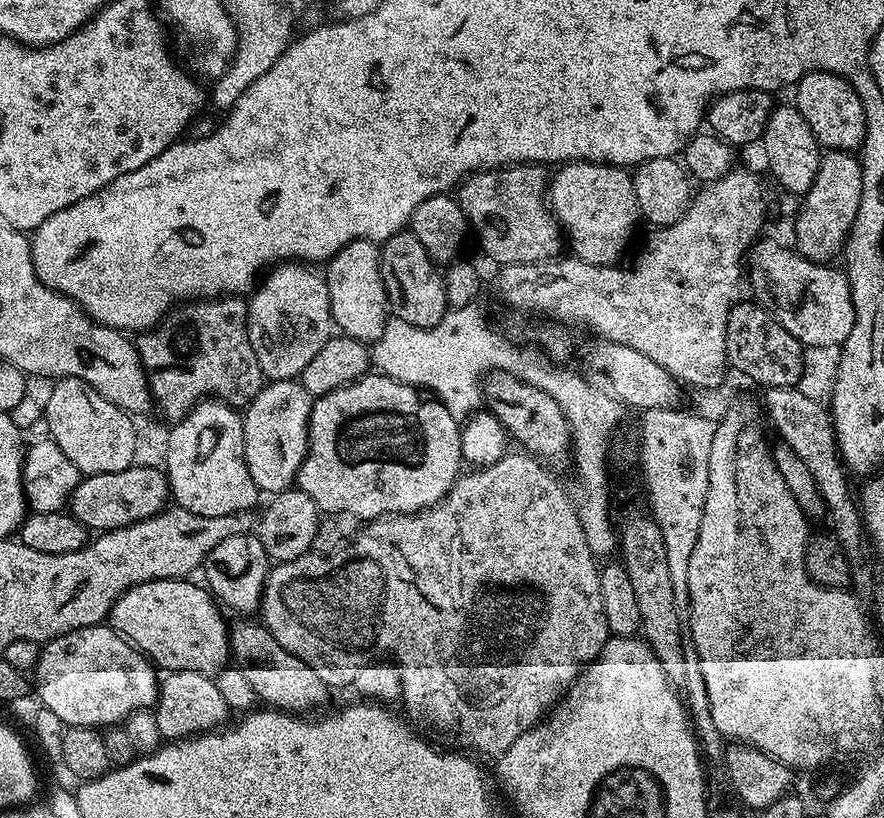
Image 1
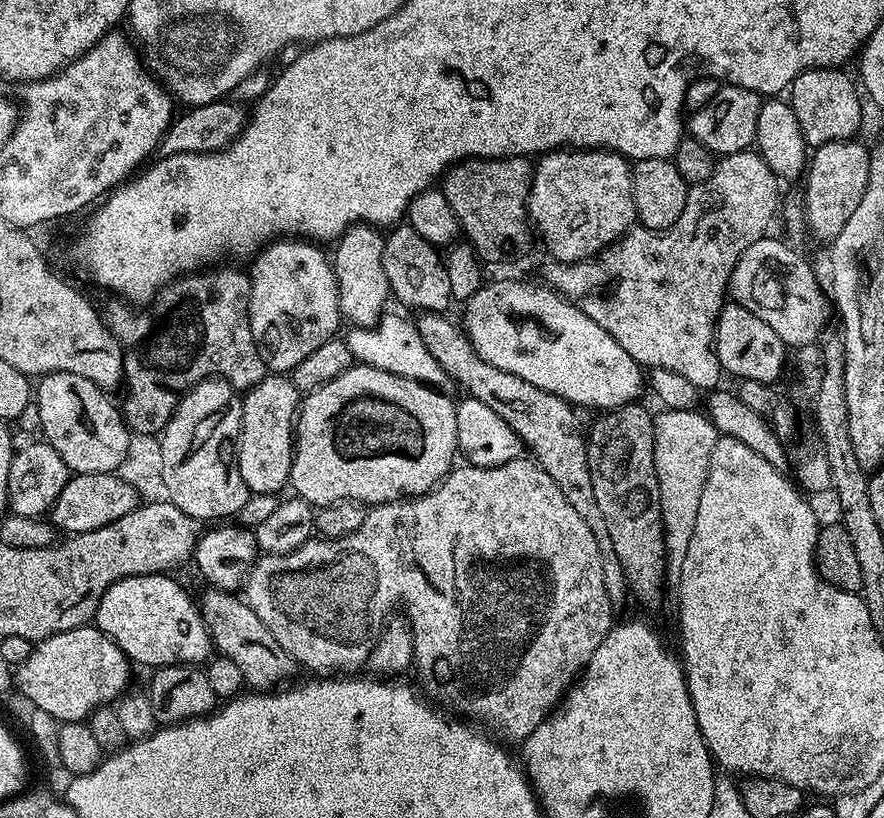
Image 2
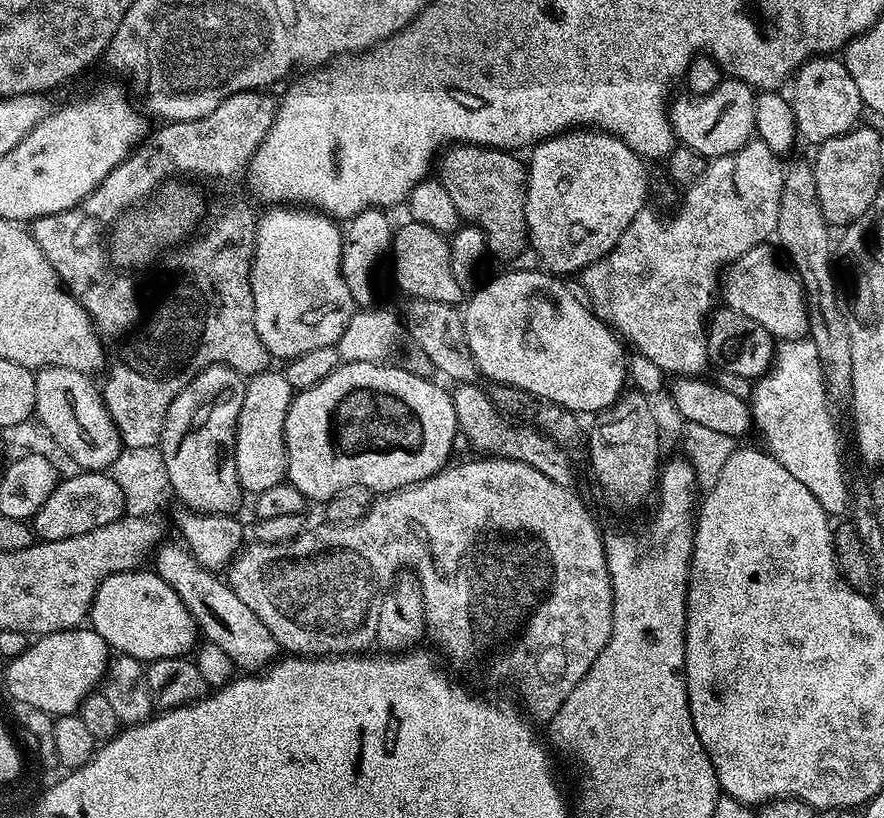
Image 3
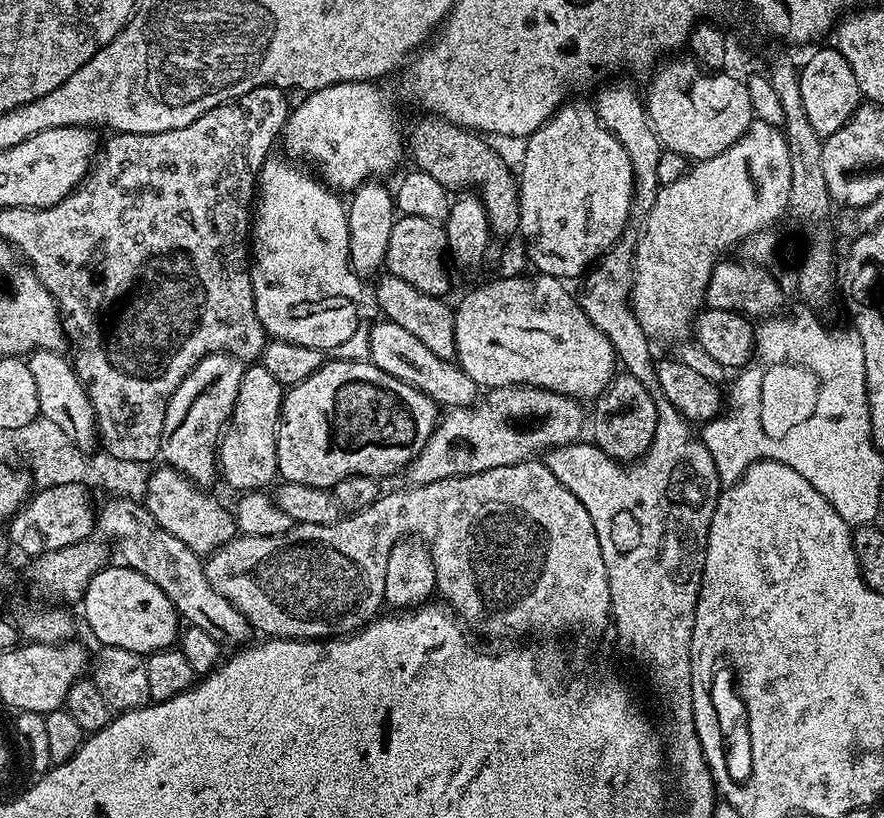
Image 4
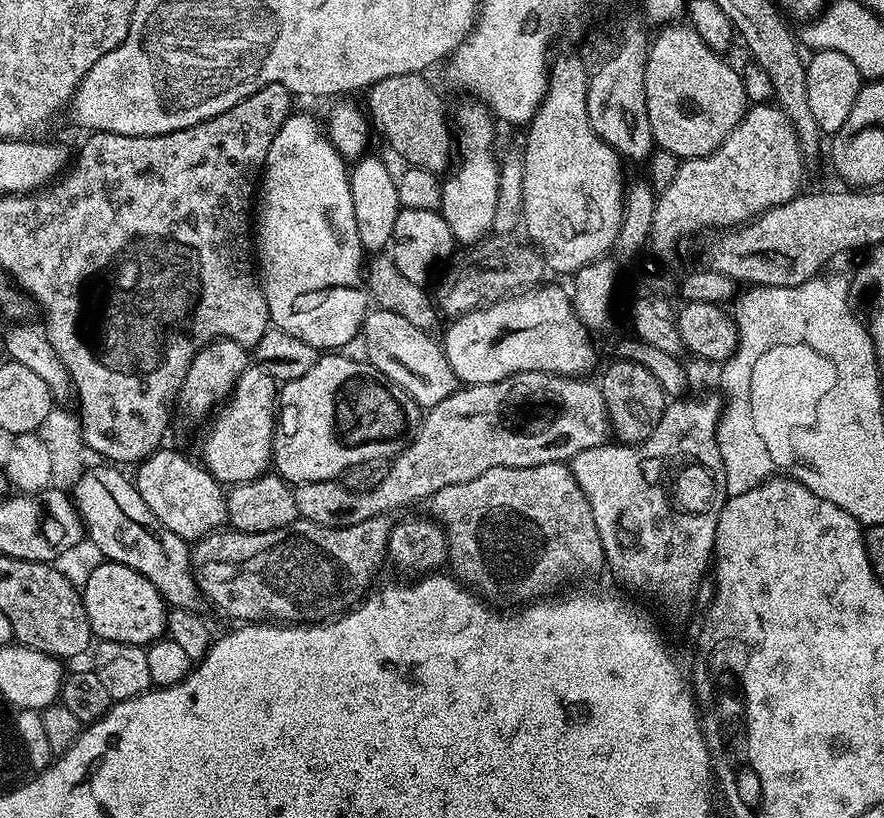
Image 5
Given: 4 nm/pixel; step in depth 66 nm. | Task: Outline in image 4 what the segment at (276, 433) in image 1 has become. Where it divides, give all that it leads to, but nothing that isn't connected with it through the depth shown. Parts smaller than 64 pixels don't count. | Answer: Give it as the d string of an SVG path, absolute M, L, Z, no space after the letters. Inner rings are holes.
M252 362L245 367L238 398L232 407L232 419L228 421L218 445L219 475L222 480L224 476L230 487L237 488L237 493L267 489L267 484L271 485L277 479L276 427L280 425L280 407L285 391L285 385L270 375L263 363Z

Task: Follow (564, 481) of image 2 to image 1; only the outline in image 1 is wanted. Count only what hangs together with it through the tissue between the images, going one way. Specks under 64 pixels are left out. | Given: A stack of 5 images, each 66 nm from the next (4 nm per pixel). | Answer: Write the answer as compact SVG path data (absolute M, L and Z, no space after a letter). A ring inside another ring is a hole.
M495 370L487 373L482 384L482 394L492 415L499 418L500 424L511 439L518 440L526 452L545 461L556 460L569 453L571 432L568 420L562 414L558 402L550 398L545 391L506 371Z

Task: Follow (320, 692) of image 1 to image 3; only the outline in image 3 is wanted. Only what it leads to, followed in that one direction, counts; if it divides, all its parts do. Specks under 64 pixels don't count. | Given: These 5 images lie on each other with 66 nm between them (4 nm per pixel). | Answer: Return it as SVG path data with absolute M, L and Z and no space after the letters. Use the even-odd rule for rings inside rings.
M161 543L157 547L154 571L162 578L162 582L168 584L170 590L174 590L174 594L178 594L178 598L182 598L182 606L190 610L199 635L207 643L219 646L237 669L244 668L240 670L248 674L267 669L281 655L282 649L274 634L266 630L262 618L258 618L258 614L254 614L254 610L250 610L250 606L246 606L238 594L234 594L227 579L202 567L183 543L168 543Z

